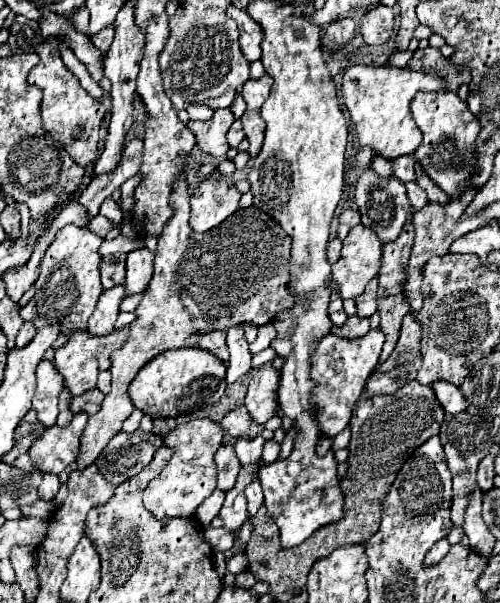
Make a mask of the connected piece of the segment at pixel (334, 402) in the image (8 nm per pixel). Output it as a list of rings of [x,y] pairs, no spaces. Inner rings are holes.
[[[381,328],[369,330],[363,338],[341,338],[335,334],[327,334],[311,356],[311,380],[315,382],[315,388],[311,392],[311,406],[317,420],[317,428],[323,436],[333,438],[343,428],[349,426],[353,404],[359,400],[363,386],[373,372],[373,366],[379,362],[381,346],[385,342],[385,334]]]

